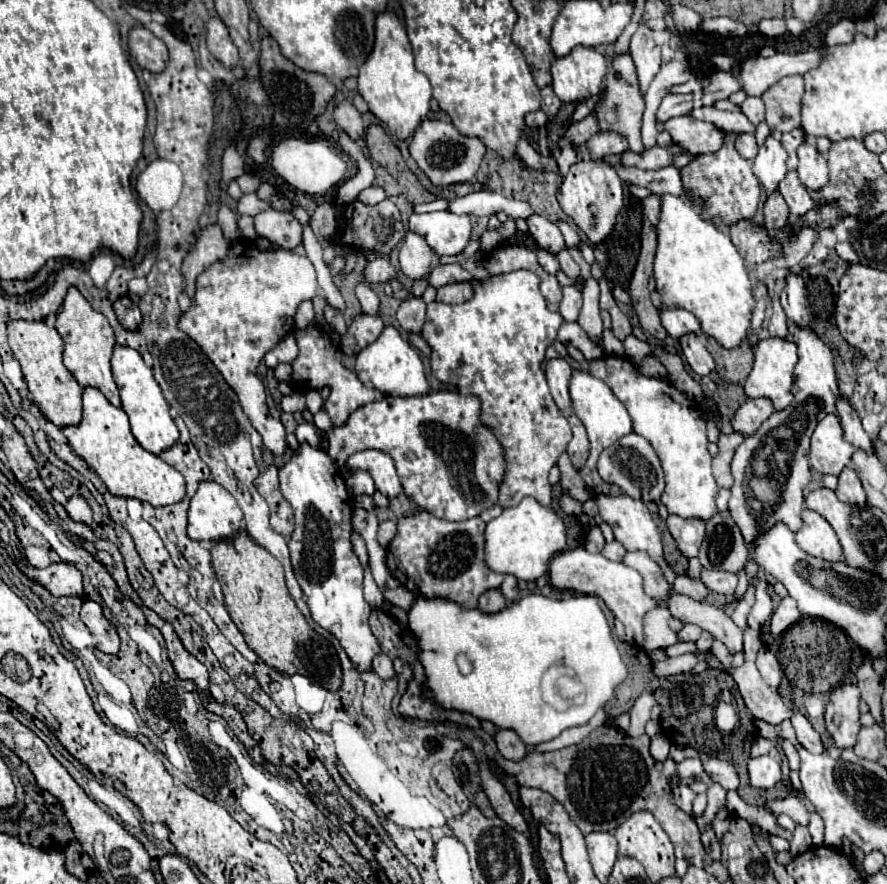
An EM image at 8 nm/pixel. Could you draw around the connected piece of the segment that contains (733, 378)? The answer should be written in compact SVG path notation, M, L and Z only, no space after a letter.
M707 339L707 351L713 355L717 373L725 383L743 383L753 367L753 349L743 341L735 349L723 349L715 339Z

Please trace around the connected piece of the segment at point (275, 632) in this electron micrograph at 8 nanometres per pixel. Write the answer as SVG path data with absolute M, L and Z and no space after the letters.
M239 531L231 541L211 541L211 563L223 587L225 607L245 635L247 645L277 671L287 675L301 673L315 679L325 689L339 689L341 665L335 647L325 637L315 633L299 613L293 597L287 591L283 565L261 545L257 545L245 531Z

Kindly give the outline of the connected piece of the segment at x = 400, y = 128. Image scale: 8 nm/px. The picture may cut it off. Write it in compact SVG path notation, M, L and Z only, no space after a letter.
M381 11L375 15L375 45L367 61L359 67L359 93L369 105L369 111L381 119L395 139L407 139L415 133L417 125L429 113L431 83L415 69L413 51L407 39L407 31L393 11Z

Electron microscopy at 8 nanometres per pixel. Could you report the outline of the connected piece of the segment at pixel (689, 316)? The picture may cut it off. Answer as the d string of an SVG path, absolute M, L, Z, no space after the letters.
M661 305L661 323L667 329L667 333L677 339L687 333L701 333L697 317L685 309L671 309Z

